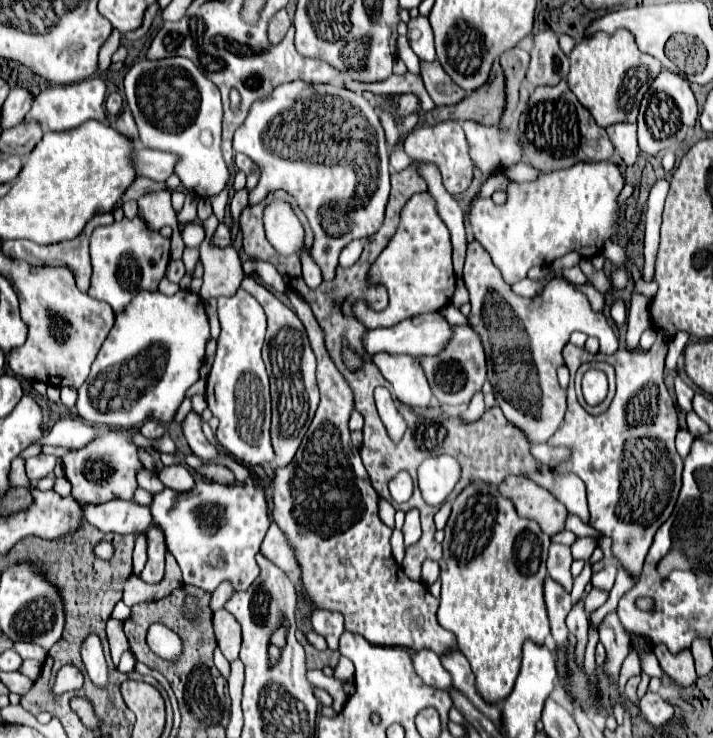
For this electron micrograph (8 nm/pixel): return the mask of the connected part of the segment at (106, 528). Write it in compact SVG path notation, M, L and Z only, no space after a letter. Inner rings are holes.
M117 498L101 506L83 506L83 514L85 519L93 526L97 526L101 532L141 534L153 524L149 506Z

